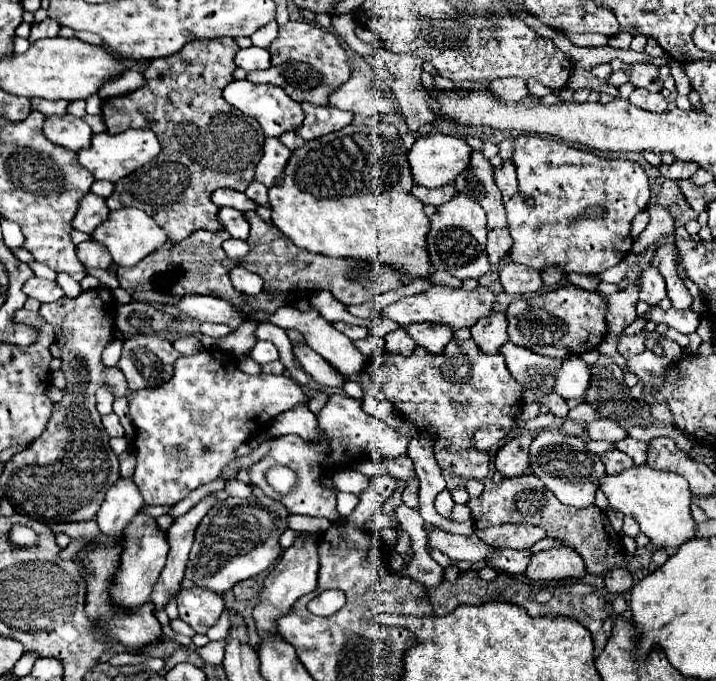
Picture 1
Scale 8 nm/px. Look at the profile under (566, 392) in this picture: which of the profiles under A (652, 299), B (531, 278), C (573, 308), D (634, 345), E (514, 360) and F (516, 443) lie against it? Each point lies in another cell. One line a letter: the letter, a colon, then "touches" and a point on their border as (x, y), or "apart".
A: apart
B: apart
C: touches (571, 356)
D: apart
E: touches (556, 376)
F: apart

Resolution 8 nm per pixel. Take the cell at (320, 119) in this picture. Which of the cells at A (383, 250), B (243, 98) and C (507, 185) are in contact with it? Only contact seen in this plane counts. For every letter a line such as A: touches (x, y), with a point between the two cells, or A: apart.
A: touches (328, 133)
B: touches (303, 117)
C: apart

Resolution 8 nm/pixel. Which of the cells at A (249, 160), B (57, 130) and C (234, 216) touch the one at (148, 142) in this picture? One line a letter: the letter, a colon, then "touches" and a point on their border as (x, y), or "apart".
A: touches (151, 160)
B: touches (87, 147)
C: apart

